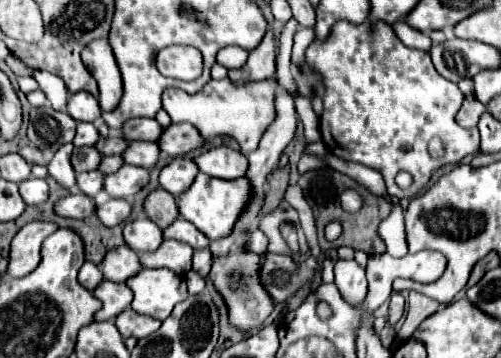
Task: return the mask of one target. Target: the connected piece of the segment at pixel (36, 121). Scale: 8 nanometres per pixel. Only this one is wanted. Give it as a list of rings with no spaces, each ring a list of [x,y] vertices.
[[[47,103],[45,107],[31,109],[27,135],[31,145],[35,145],[37,149],[55,153],[59,147],[73,141],[75,129],[77,129],[77,121],[69,113],[55,111]]]

